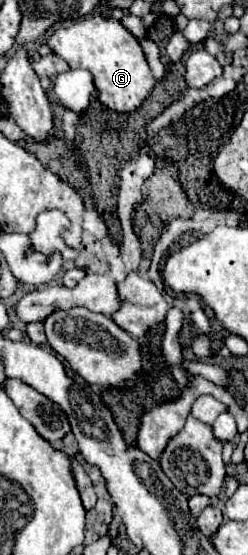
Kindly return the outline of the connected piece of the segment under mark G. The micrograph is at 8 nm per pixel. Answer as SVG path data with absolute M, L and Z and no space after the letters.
M85 16L67 28L55 30L45 42L71 68L85 68L95 78L99 100L115 112L133 112L149 96L155 78L143 56L139 40L115 18Z

